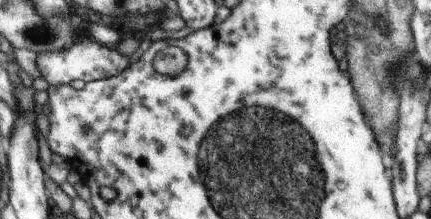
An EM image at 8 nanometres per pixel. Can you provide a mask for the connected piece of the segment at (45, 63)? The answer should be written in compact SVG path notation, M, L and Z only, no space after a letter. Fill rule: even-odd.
M84 37L69 49L36 54L35 66L48 85L68 85L72 80L95 81L120 74L129 66L129 57L119 53L113 46L97 43L93 38Z

